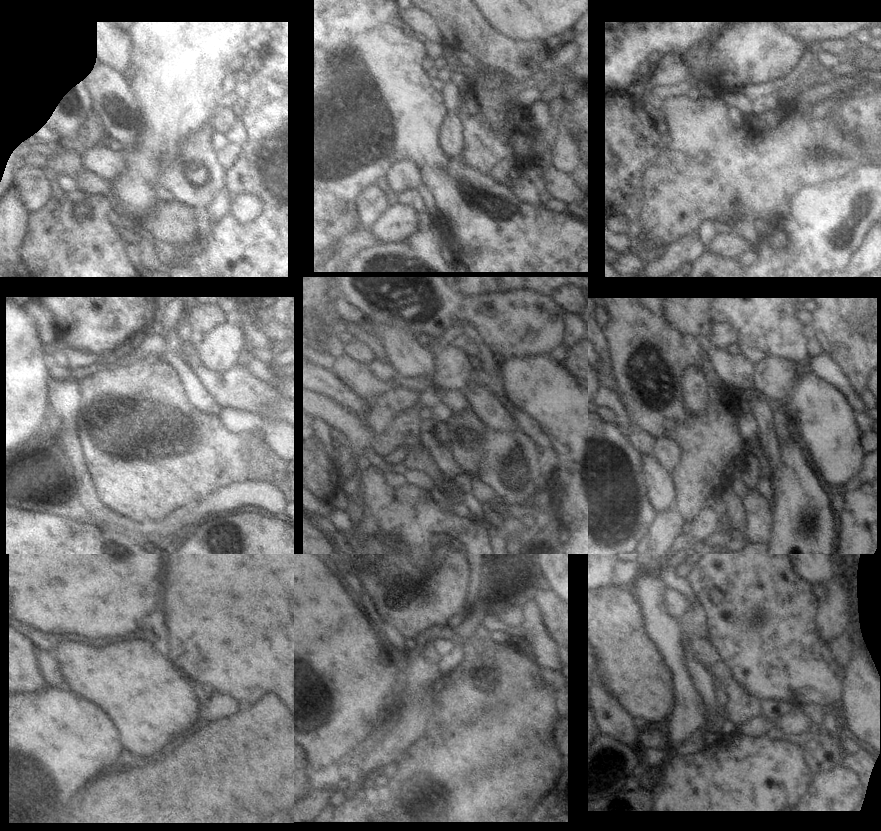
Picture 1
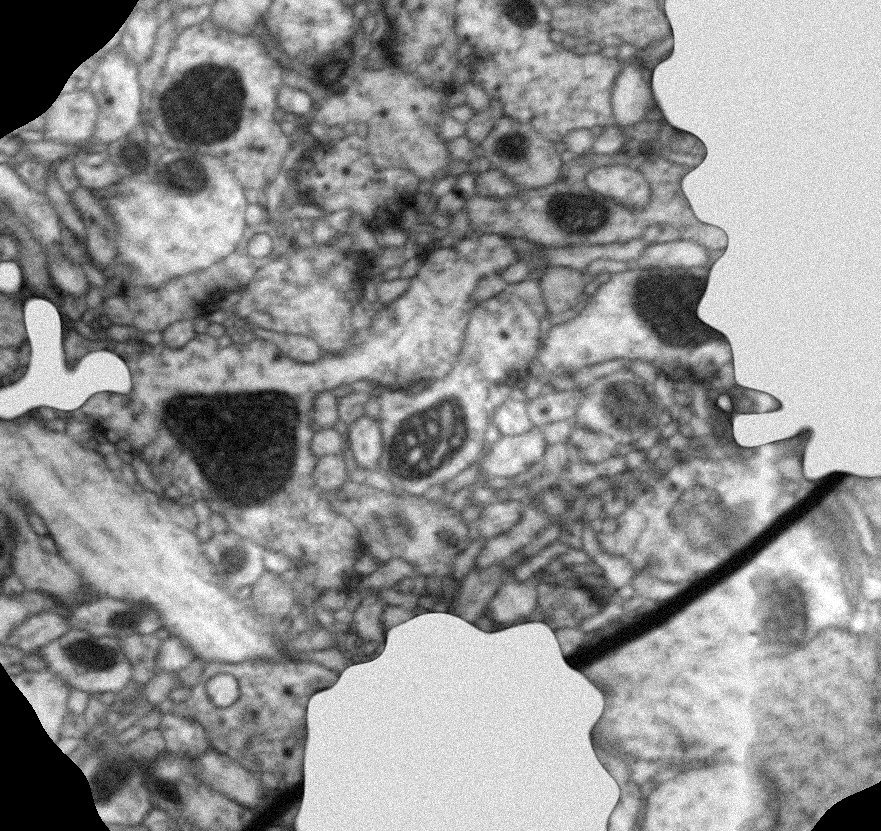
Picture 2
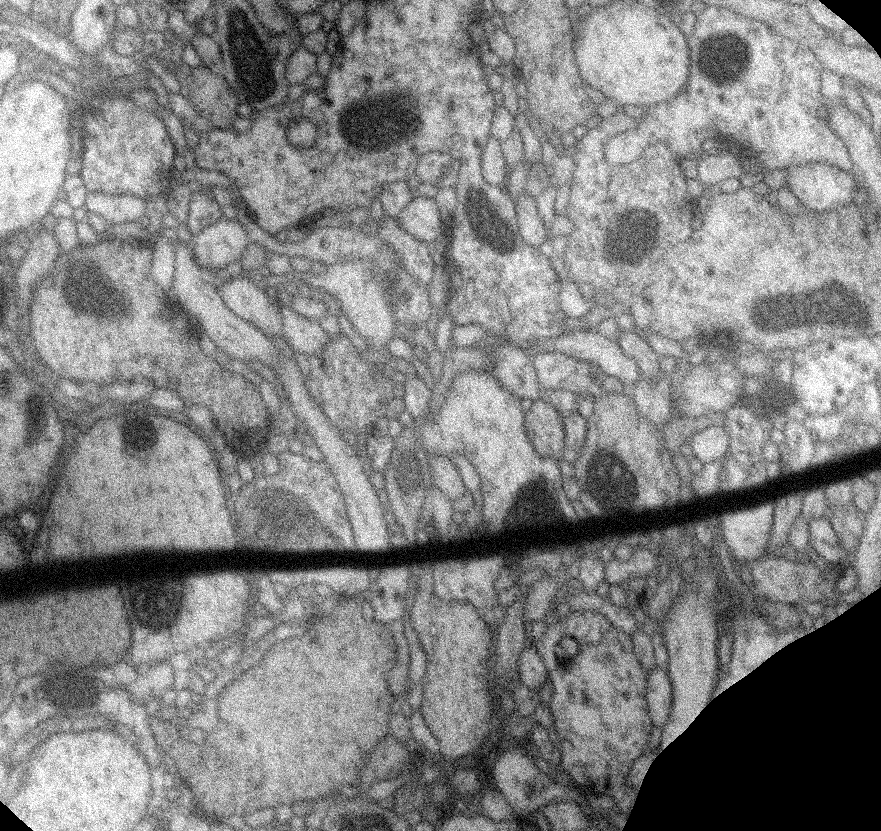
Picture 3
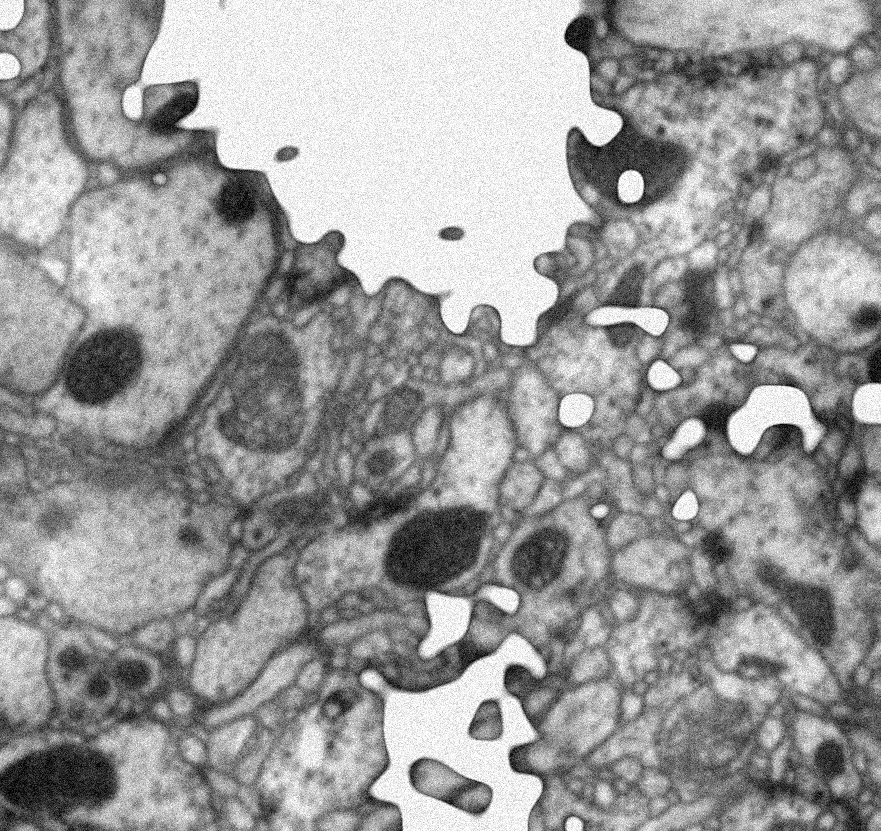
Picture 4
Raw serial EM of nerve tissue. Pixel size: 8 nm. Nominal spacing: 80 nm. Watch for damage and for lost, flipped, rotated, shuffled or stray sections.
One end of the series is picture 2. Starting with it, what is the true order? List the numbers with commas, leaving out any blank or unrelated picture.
2, 1, 4, 3

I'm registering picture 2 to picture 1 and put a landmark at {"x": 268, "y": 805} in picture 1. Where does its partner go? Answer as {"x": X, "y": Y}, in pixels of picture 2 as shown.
{"x": 855, "y": 720}

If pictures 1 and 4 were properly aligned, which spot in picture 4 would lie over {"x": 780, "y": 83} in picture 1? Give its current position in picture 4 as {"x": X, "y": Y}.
{"x": 865, "y": 544}

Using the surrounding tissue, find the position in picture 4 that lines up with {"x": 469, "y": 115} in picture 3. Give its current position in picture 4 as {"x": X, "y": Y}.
{"x": 684, "y": 226}

